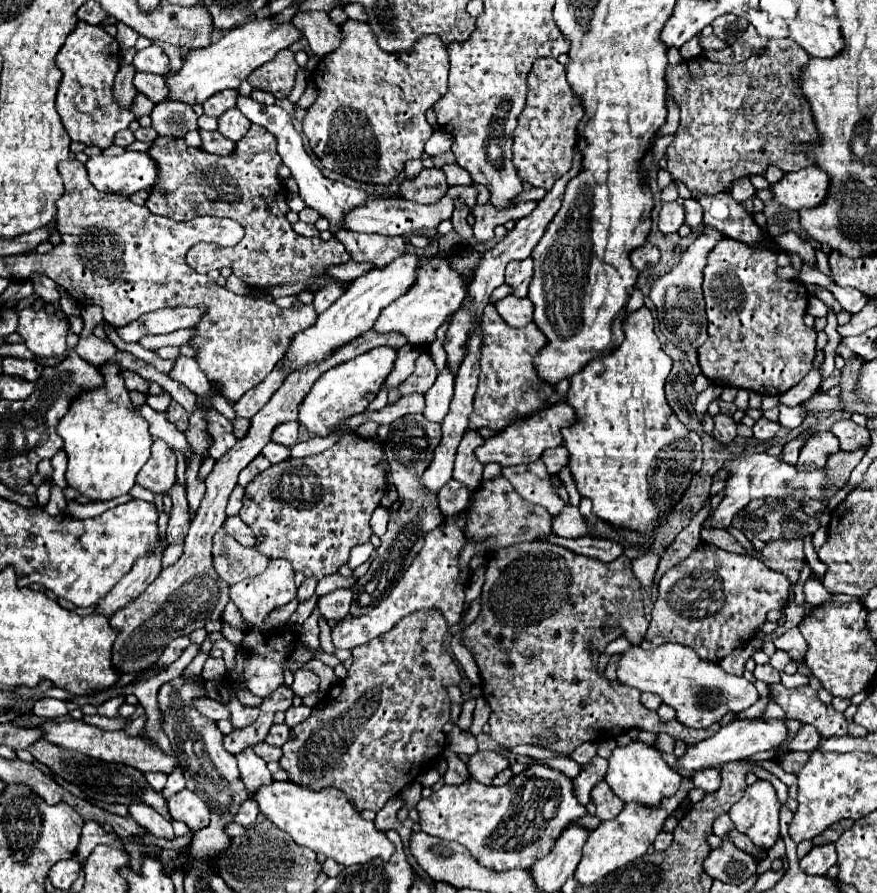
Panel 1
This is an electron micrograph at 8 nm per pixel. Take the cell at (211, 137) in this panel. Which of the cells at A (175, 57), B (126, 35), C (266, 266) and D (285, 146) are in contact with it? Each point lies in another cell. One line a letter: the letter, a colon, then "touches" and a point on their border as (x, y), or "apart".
A: apart
B: apart
C: touches (218, 154)
D: apart

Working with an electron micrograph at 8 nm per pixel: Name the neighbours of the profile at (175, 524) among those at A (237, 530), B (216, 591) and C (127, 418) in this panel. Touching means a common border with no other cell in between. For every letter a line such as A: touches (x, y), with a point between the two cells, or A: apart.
A: apart
B: touches (188, 530)
C: apart

